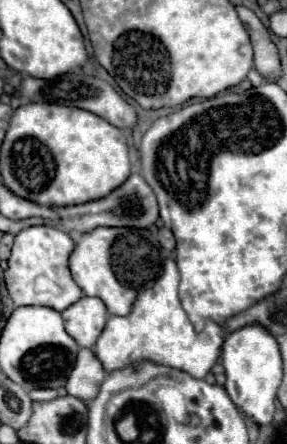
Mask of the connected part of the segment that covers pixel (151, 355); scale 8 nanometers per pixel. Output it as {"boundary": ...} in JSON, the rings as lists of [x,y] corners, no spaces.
{"boundary":[[[173,258],[165,260],[163,276],[147,290],[139,292],[133,304],[133,312],[127,316],[111,316],[93,348],[99,356],[105,372],[113,372],[125,368],[127,364],[151,360],[163,366],[171,366],[183,370],[195,378],[205,378],[211,366],[217,362],[225,330],[217,322],[209,322],[201,332],[195,332],[193,324],[189,322],[185,310],[181,308],[177,296],[179,284],[179,270]]]}

